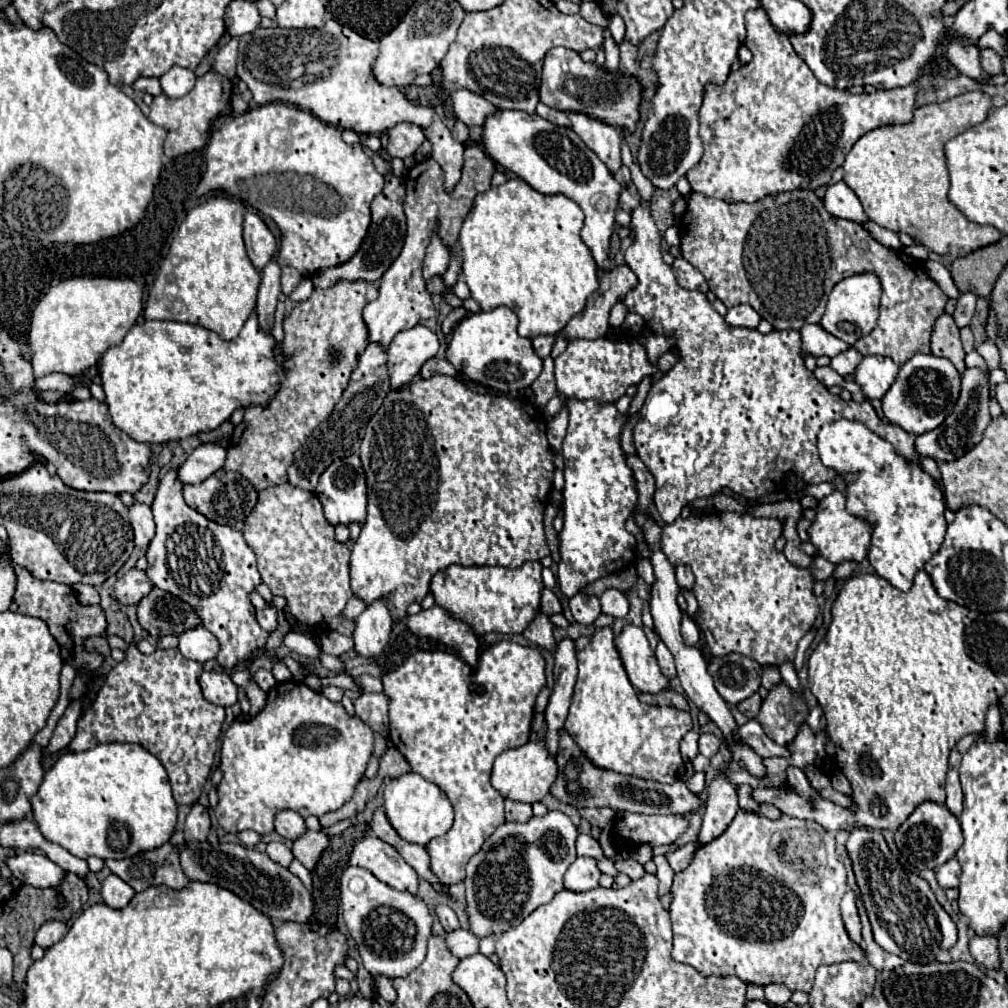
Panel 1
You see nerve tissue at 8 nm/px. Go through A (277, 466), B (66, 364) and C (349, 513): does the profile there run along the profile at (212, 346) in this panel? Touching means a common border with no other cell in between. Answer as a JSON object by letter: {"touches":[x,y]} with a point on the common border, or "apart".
{"A":{"touches":[280,383]},"B":{"touches":[114,345]},"C":"apart"}

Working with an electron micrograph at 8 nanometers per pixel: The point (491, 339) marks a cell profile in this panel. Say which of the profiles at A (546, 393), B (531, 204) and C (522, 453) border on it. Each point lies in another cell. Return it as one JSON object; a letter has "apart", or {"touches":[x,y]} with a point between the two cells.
{"A":{"touches":[538,374]},"B":{"touches":[516,317]},"C":{"touches":[503,394]}}

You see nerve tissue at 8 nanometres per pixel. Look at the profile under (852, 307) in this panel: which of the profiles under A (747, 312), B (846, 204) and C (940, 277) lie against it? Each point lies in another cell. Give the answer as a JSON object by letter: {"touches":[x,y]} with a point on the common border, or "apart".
{"A":"apart","B":"apart","C":"apart"}

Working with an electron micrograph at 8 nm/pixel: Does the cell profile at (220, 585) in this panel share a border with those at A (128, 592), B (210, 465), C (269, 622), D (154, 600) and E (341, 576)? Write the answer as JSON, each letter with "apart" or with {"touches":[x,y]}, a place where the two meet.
{"A":{"touches":[149,578]},"B":{"touches":[178,478]},"C":{"touches":[258,623]},"D":{"touches":[183,600]},"E":{"touches":[254,555]}}

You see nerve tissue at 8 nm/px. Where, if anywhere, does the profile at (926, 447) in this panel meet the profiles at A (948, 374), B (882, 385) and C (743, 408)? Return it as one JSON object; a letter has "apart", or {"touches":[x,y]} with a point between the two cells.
{"A":{"touches":[949,413]},"B":"apart","C":{"touches":[914,446]}}

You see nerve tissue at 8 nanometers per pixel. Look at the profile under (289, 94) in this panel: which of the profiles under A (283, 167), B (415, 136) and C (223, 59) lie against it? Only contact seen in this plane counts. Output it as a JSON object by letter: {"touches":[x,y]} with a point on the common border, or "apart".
{"A":{"touches":[301,109]},"B":{"touches":[410,123]},"C":{"touches":[237,55]}}

